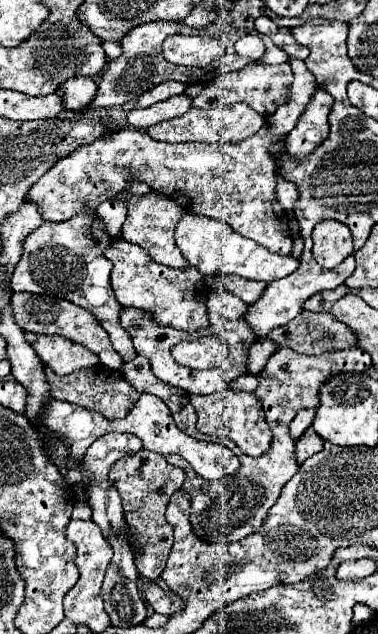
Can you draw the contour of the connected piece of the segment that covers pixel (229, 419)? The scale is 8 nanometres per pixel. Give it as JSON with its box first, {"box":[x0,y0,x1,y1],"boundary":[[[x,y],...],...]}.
{"box":[191,391,273,457],"boundary":[[[219,391],[211,395],[191,395],[191,403],[197,411],[197,429],[201,433],[213,435],[213,437],[227,437],[237,443],[241,451],[247,451],[251,457],[261,457],[269,451],[273,433],[267,425],[263,405],[259,403],[259,397],[255,393],[243,393],[243,391]]]}

